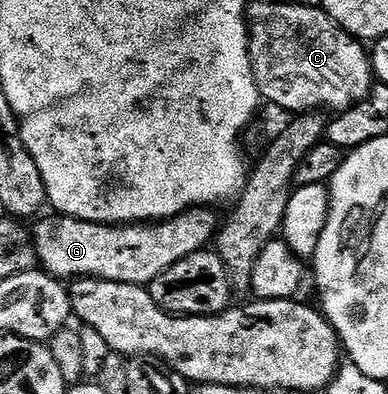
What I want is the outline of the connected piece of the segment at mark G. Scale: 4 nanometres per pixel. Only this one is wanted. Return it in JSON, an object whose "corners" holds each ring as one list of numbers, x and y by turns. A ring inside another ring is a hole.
{"corners":[[191,210,172,220,161,222,144,222,131,226,111,226,108,224,93,224,90,221,77,220,75,216,50,214,47,220,39,219,38,225,32,228,34,253,38,256,38,264,49,275,70,282,75,278,91,280,107,280,121,284,140,284,149,286,162,272,173,264,180,262,193,252,205,249,215,239,216,224,210,210]]}

